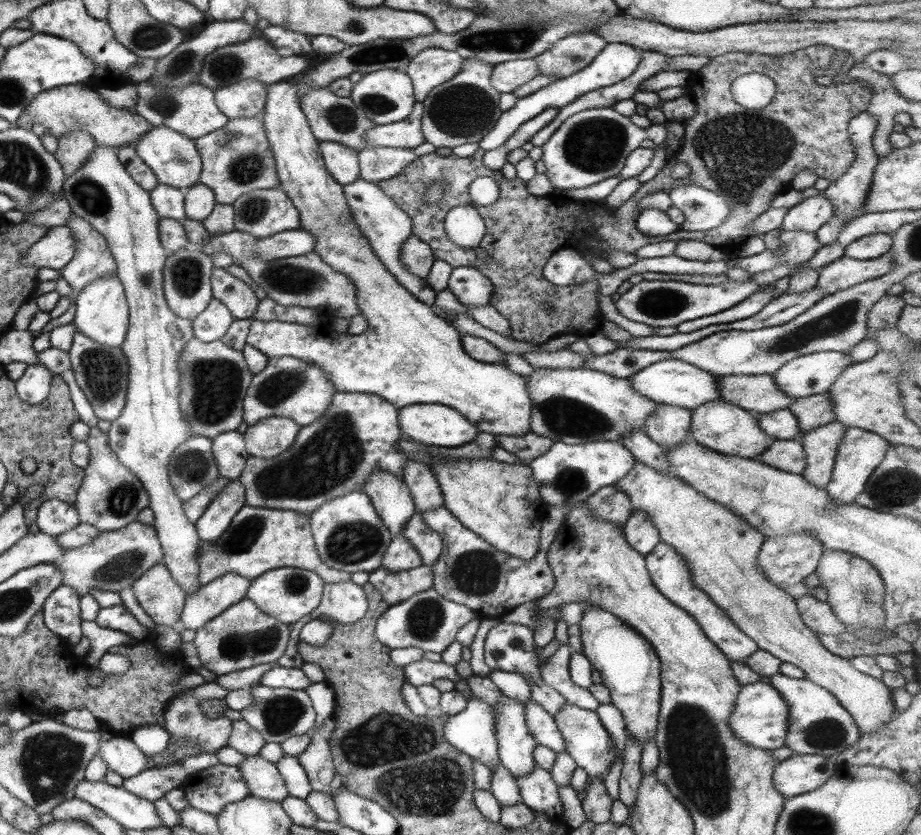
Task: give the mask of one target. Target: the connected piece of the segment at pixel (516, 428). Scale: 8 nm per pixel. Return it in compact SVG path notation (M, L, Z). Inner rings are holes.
M279 81L266 85L265 96L266 98L264 108L261 113L261 121L263 121L263 131L265 131L265 135L267 135L267 141L269 141L269 150L271 151L271 155L273 155L273 159L275 159L276 176L279 182L279 185L276 188L283 191L287 195L287 198L291 201L291 204L297 209L300 220L300 228L309 232L309 234L313 236L315 240L313 252L319 256L319 258L321 258L325 264L331 266L335 272L343 272L343 274L345 274L345 276L351 280L351 284L353 284L353 286L356 288L356 304L360 313L363 315L363 318L367 320L368 325L367 329L365 329L365 332L361 334L347 335L335 332L335 336L333 336L331 340L327 340L325 336L319 335L321 330L316 328L315 325L307 326L297 323L281 322L278 320L262 321L252 319L246 336L246 343L249 344L249 346L259 350L261 354L264 354L269 359L279 358L282 356L291 356L291 358L303 360L303 362L307 362L307 364L315 364L315 366L317 366L317 368L319 368L323 374L327 374L327 380L329 380L331 385L333 385L335 393L355 392L379 396L387 403L394 404L398 410L410 404L442 404L448 406L449 408L453 408L456 412L459 412L459 415L463 416L470 424L472 424L474 428L477 428L478 432L491 434L493 436L525 435L530 433L529 420L531 403L525 389L525 377L519 376L507 368L503 368L501 363L487 364L483 363L482 361L473 360L471 356L467 356L467 353L463 350L463 348L461 348L461 334L455 331L454 327L447 323L447 321L435 315L433 311L431 311L430 306L427 306L426 304L423 304L423 302L415 299L415 297L411 295L407 289L403 288L403 286L397 282L397 279L393 277L391 273L385 270L385 267L383 264L381 264L381 261L371 250L365 235L359 231L357 225L355 225L355 222L353 222L353 219L349 214L349 209L347 209L347 201L345 201L345 197L343 197L342 187L335 183L335 180L332 179L332 177L329 175L329 172L327 172L327 169L325 169L325 165L323 165L323 159L321 159L321 155L319 155L318 140L315 139L313 133L311 133L311 129L309 128L305 115L300 109L300 104L297 98L297 88L286 81Z

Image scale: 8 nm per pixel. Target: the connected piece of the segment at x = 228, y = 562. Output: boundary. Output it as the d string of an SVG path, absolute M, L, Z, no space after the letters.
M243 505L232 517L226 532L213 541L197 543L197 582L200 586L227 572L253 580L274 568L295 567L314 572L323 584L349 581L347 572L329 568L318 557L311 538L309 515L292 510L257 508Z

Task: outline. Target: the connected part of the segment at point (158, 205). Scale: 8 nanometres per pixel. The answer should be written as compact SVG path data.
M158 183L149 192L149 198L159 219L166 218L181 222L185 218L184 198L181 190Z

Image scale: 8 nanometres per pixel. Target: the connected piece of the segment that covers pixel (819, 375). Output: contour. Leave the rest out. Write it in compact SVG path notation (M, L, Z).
M814 352L788 360L773 374L776 388L791 399L819 395L829 390L837 376L851 365L847 352Z

